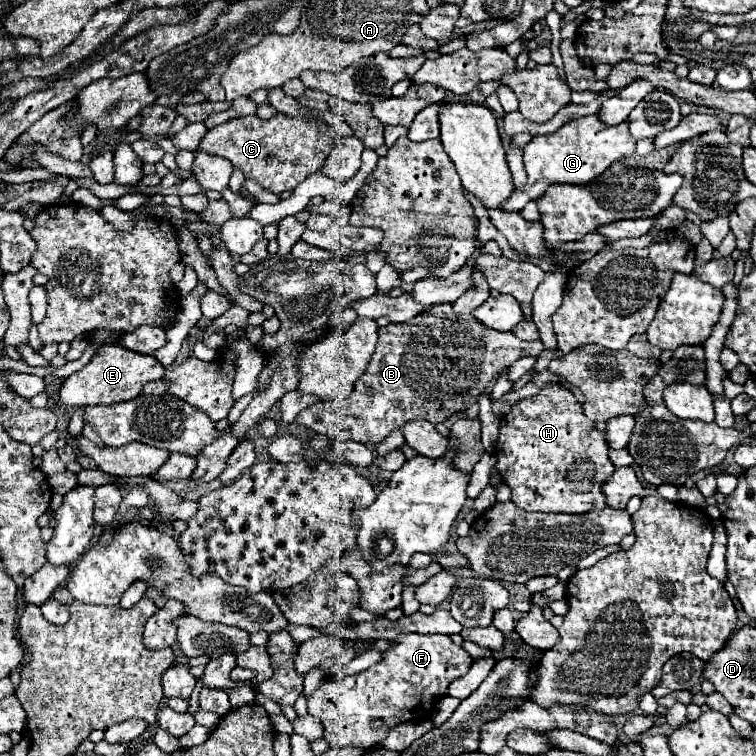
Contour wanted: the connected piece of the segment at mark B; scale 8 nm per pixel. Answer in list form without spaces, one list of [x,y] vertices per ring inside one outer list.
[[[452,302],[434,304],[430,306],[430,310],[424,310],[418,316],[414,316],[410,322],[388,324],[384,328],[378,328],[376,350],[370,358],[366,372],[356,380],[352,394],[342,402],[336,400],[316,402],[304,408],[298,414],[296,422],[314,432],[328,434],[332,440],[354,440],[368,446],[376,446],[392,430],[402,428],[404,422],[428,420],[432,424],[440,424],[448,420],[452,414],[464,410],[466,404],[478,402],[478,398],[486,392],[488,384],[498,376],[500,370],[512,366],[516,360],[524,356],[536,358],[542,350],[544,350],[542,344],[524,342],[512,332],[500,332],[482,326],[482,322],[474,318],[474,314],[468,314],[466,318],[456,316],[452,310]]]

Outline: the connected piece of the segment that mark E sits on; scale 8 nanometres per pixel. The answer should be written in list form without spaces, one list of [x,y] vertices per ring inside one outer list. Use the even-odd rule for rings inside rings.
[[[104,344],[96,350],[92,360],[76,374],[68,376],[60,390],[58,398],[66,406],[96,406],[96,404],[116,404],[136,398],[142,392],[142,386],[150,380],[162,380],[164,368],[154,356],[132,352],[122,346]]]

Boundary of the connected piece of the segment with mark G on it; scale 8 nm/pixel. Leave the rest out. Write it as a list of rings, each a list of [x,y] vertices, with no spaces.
[[[586,116],[564,124],[558,132],[534,136],[524,146],[524,164],[528,184],[514,190],[514,198],[506,202],[506,210],[522,210],[528,200],[538,200],[552,184],[578,184],[586,186],[604,174],[614,162],[634,154],[634,140],[628,136],[628,122],[618,126],[604,126],[598,116]]]

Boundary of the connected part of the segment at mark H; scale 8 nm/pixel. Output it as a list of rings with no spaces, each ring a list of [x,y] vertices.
[[[546,386],[540,394],[520,400],[506,416],[502,416],[494,454],[498,458],[496,468],[500,476],[512,488],[512,502],[526,512],[584,514],[594,508],[606,508],[602,484],[616,470],[608,458],[606,440],[596,430],[594,422],[584,416],[574,394],[562,386]]]

